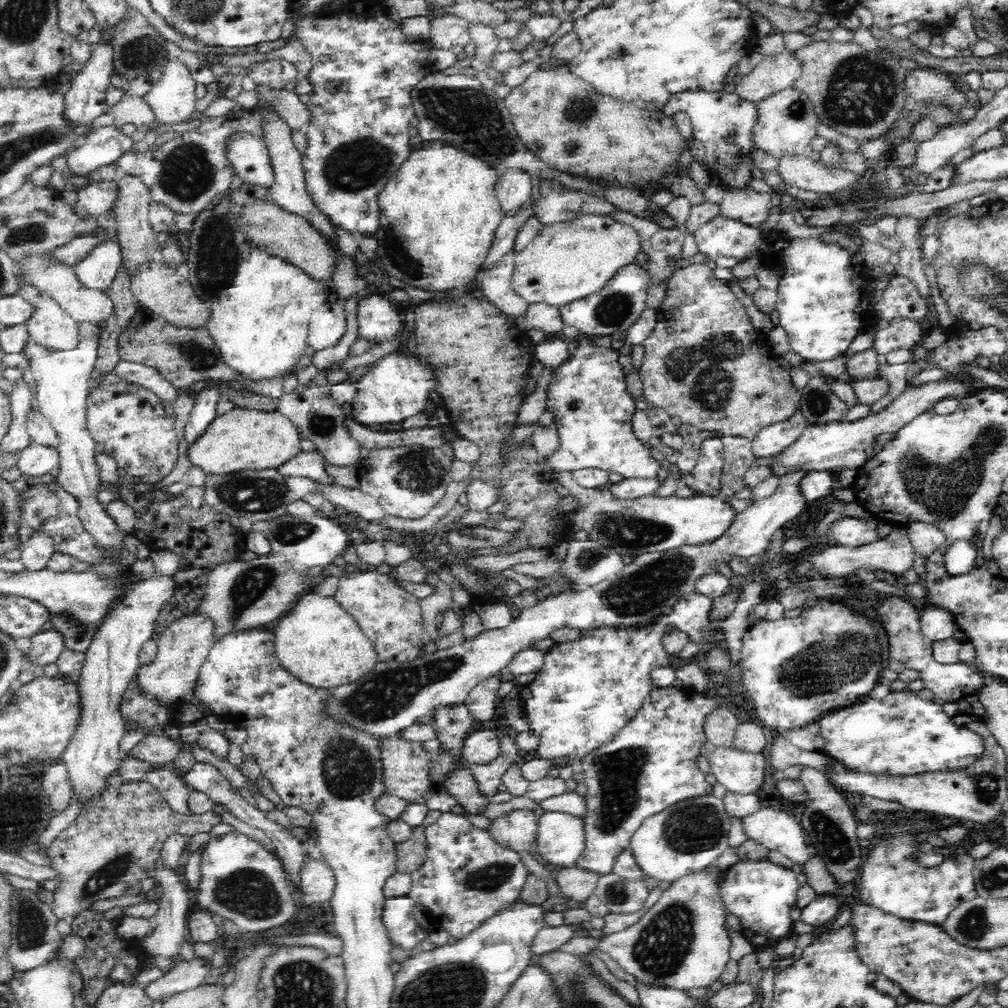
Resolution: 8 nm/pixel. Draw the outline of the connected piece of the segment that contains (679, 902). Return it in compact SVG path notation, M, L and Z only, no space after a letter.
M712 868L692 872L674 880L658 898L658 902L649 908L634 924L621 932L604 937L598 949L608 952L622 970L632 974L640 982L670 986L688 992L692 988L709 987L720 979L726 963L730 960L730 930L726 928L728 908L720 895L720 884L724 872L713 872Z

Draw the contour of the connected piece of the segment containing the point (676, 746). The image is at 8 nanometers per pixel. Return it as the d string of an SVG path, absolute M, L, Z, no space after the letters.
M657 687L644 697L642 706L632 720L625 724L614 740L581 758L586 784L585 845L574 867L592 873L598 879L613 873L614 859L629 844L636 829L644 819L686 799L696 796L712 795L713 788L698 769L696 758L700 748L707 741L703 729L705 714L720 703L705 693L682 687Z

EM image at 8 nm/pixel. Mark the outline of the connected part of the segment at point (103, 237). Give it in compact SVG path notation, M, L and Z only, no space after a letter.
M99 225L95 231L74 237L66 244L52 250L52 259L54 261L64 261L64 263L69 265L75 265L84 260L92 250L96 250L100 244L104 244L108 240L116 240L116 236L117 228L116 233L111 235L111 232L106 227Z

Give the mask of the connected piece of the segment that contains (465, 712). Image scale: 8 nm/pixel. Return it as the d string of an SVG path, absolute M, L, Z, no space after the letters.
M464 704L438 708L432 712L432 718L438 731L436 738L440 741L441 750L458 755L458 759L464 759L461 756L464 737L476 727L468 707Z

